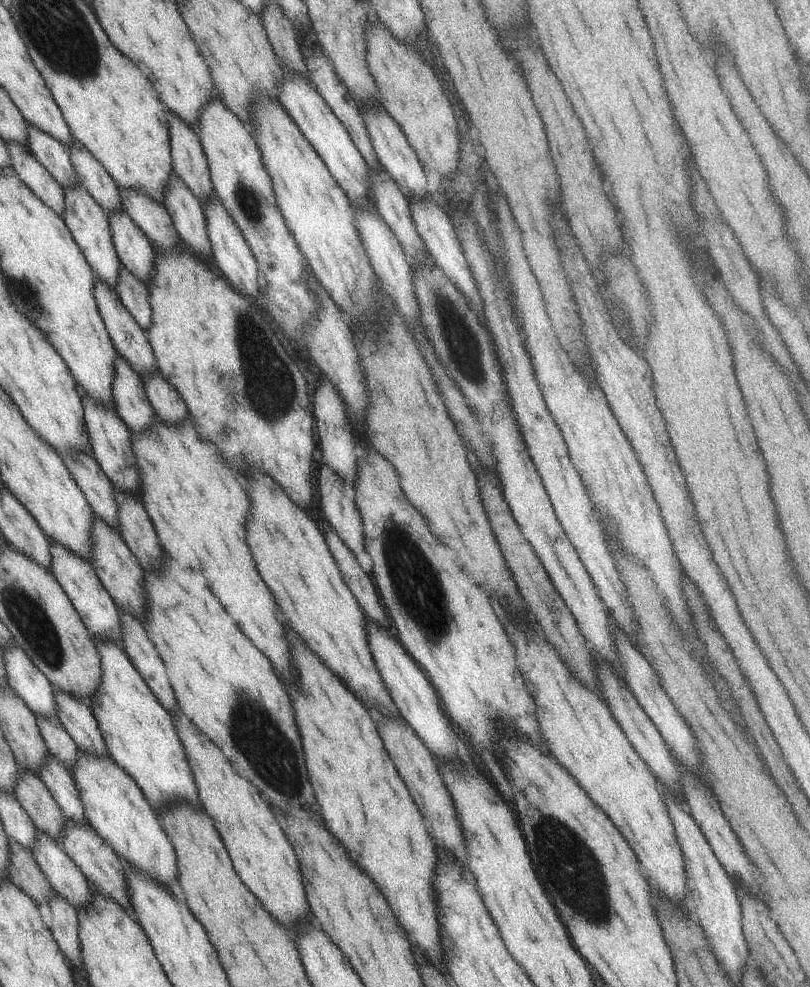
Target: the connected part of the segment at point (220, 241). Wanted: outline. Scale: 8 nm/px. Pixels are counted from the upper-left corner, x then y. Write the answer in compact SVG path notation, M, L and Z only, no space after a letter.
M214 195L203 202L203 211L206 217L208 240L210 241L210 260L216 262L222 276L242 294L256 296L260 292L262 281L260 280L257 260L246 242L239 226L234 222L232 215L223 207L222 201Z

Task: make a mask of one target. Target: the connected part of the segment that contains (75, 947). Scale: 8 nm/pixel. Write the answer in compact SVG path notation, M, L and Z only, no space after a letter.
M56 892L47 903L50 916L52 916L49 929L57 945L68 960L70 967L81 966L81 947L78 940L79 920L75 906Z

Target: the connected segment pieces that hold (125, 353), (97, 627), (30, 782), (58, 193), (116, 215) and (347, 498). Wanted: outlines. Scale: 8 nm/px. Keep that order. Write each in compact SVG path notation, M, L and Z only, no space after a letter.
M96 278L94 285L94 298L96 299L100 316L104 321L110 340L118 355L120 355L143 378L156 370L155 356L151 349L146 331L134 320L134 317L122 304L114 287Z
M52 540L50 544L51 565L49 570L70 599L76 612L81 616L91 636L96 639L112 639L122 647L118 606L100 582L91 562L73 555L68 549L65 549L65 546L54 543Z
M20 769L15 785L13 786L13 792L20 806L30 815L35 828L60 841L61 832L66 824L66 818L63 816L52 794L50 794L48 787L42 782L42 779L32 771Z
M10 141L5 143L10 168L46 206L62 216L65 207L63 186L46 170L45 166L40 164L27 144Z
M124 210L112 211L108 220L121 266L148 286L155 263L155 248L151 240Z
M322 462L316 482L324 520L355 556L360 554L365 550L365 540L361 516L354 502L353 480L341 477L332 467Z

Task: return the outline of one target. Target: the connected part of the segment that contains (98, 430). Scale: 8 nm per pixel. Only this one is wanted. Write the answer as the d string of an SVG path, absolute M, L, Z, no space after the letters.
M80 385L77 386L83 404L83 422L89 439L90 453L97 460L98 466L106 474L114 489L134 495L140 493L138 466L135 464L134 453L131 447L131 432L112 407L95 401Z

